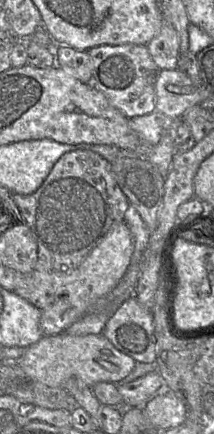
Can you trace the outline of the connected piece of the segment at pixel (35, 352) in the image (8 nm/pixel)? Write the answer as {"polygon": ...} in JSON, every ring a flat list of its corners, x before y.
{"polygon":[[102,333,43,336,27,347,16,363,28,376,49,387,63,387,65,381,74,377,90,387,99,382,118,383,128,376,136,365,132,357,119,351]]}

